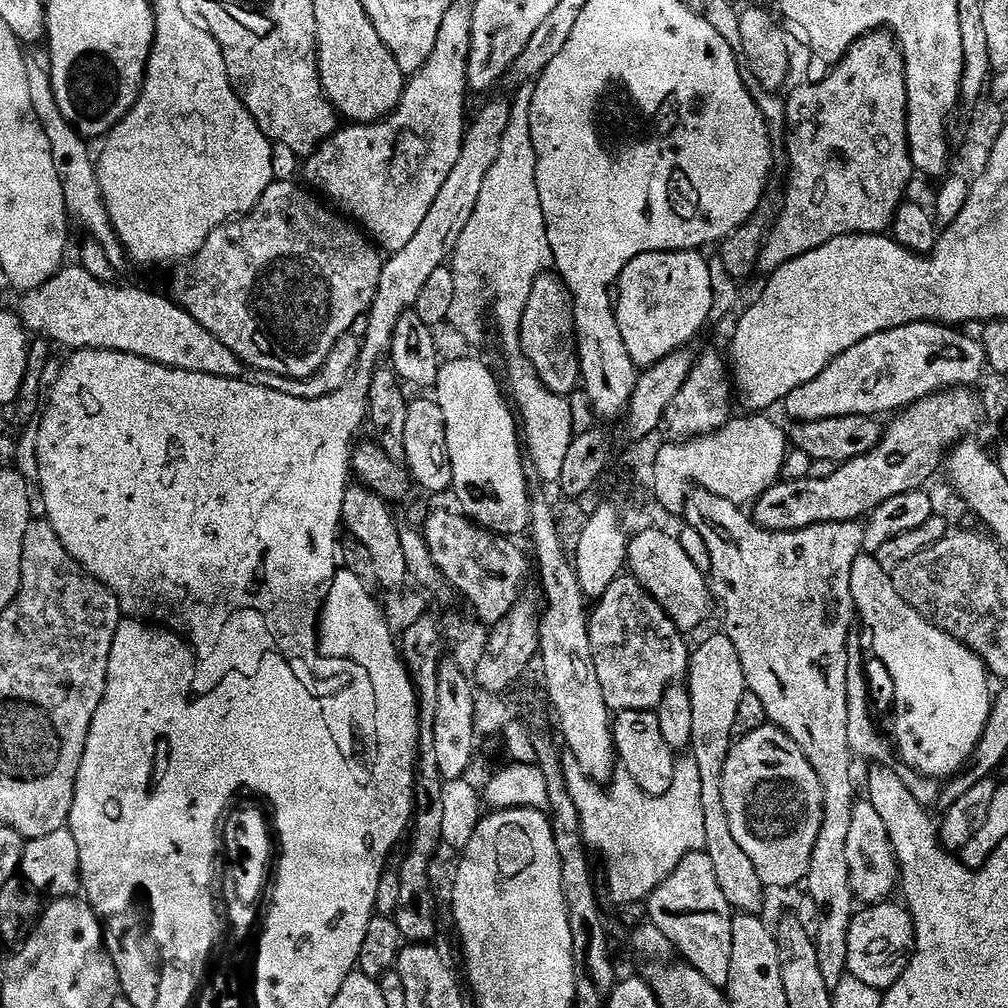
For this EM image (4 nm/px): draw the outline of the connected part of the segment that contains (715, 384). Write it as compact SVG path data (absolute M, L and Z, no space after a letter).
M704 352L695 357L690 378L678 390L678 395L664 415L663 427L668 428L669 437L683 442L691 440L694 436L708 436L711 432L717 432L719 428L725 428L728 421L733 419L732 396L734 400L734 381L730 375L729 365L716 352Z

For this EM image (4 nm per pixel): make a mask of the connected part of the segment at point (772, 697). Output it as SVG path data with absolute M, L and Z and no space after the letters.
M693 487L690 494L685 495L682 519L687 527L702 534L710 550L710 588L715 599L720 599L724 607L722 632L730 638L730 642L734 642L734 650L738 650L747 691L758 694L762 706L766 706L769 721L800 747L810 766L814 766L818 782L822 782L824 818L820 822L806 885L812 895L811 903L818 909L818 931L814 936L818 966L822 969L826 986L835 990L848 972L848 931L854 915L846 838L850 835L850 818L858 796L856 784L852 781L854 757L846 734L846 666L848 636L854 631L856 616L856 603L850 594L850 570L854 570L854 558L864 552L864 524L860 520L847 520L841 524L797 528L794 532L771 532L759 528L741 505L698 487Z

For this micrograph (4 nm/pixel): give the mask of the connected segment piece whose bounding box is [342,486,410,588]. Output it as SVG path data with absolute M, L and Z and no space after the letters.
M349 486L342 502L342 524L347 535L358 538L366 550L370 550L370 558L374 562L376 584L384 588L400 588L409 583L406 570L406 557L402 551L400 524L392 517L389 501L383 500L377 492L363 486Z

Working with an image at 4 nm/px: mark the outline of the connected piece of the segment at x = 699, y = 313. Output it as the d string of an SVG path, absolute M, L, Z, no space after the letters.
M689 250L687 252L644 252L641 256L635 256L622 270L618 287L614 292L614 307L616 310L616 321L618 330L622 330L622 342L626 342L626 350L630 358L635 362L637 369L643 370L652 364L657 364L662 358L670 354L679 352L689 347L688 343L699 334L704 328L704 323L709 323L712 314L712 287L710 286L710 270L708 269L708 260L705 259L699 251Z

